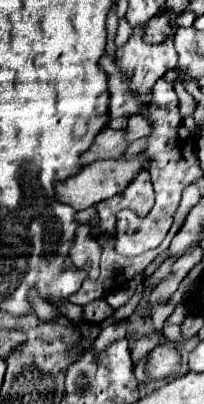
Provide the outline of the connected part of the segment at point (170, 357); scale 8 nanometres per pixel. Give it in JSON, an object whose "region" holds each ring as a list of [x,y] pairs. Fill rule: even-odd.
{"region":[[[176,343],[172,345],[156,345],[150,351],[150,359],[148,359],[148,371],[152,379],[162,379],[168,377],[170,373],[178,371],[180,367],[180,355],[176,351]]]}

